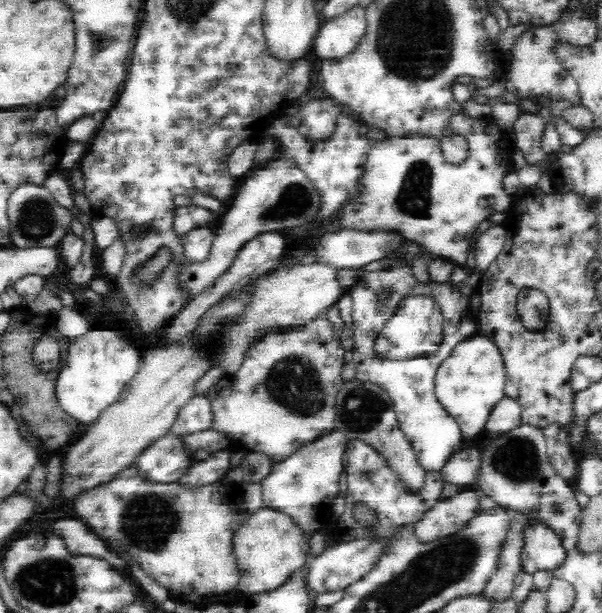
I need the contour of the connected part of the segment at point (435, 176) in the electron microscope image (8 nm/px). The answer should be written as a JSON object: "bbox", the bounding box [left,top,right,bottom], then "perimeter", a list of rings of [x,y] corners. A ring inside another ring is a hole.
{"bbox":[323,112,516,268],"perimeter":[[[461,112],[451,118],[452,129],[466,137],[468,158],[462,164],[448,164],[440,152],[439,142],[424,136],[386,137],[374,141],[366,160],[364,180],[360,184],[360,196],[356,202],[350,202],[340,214],[340,220],[332,220],[323,225],[324,232],[336,232],[341,228],[360,231],[393,231],[412,242],[419,242],[432,253],[452,261],[460,268],[466,267],[466,257],[470,238],[476,232],[476,226],[482,224],[496,212],[506,212],[516,196],[505,193],[502,180],[508,172],[514,171],[511,155],[516,149],[513,133],[498,127],[492,114],[474,118]]]}

